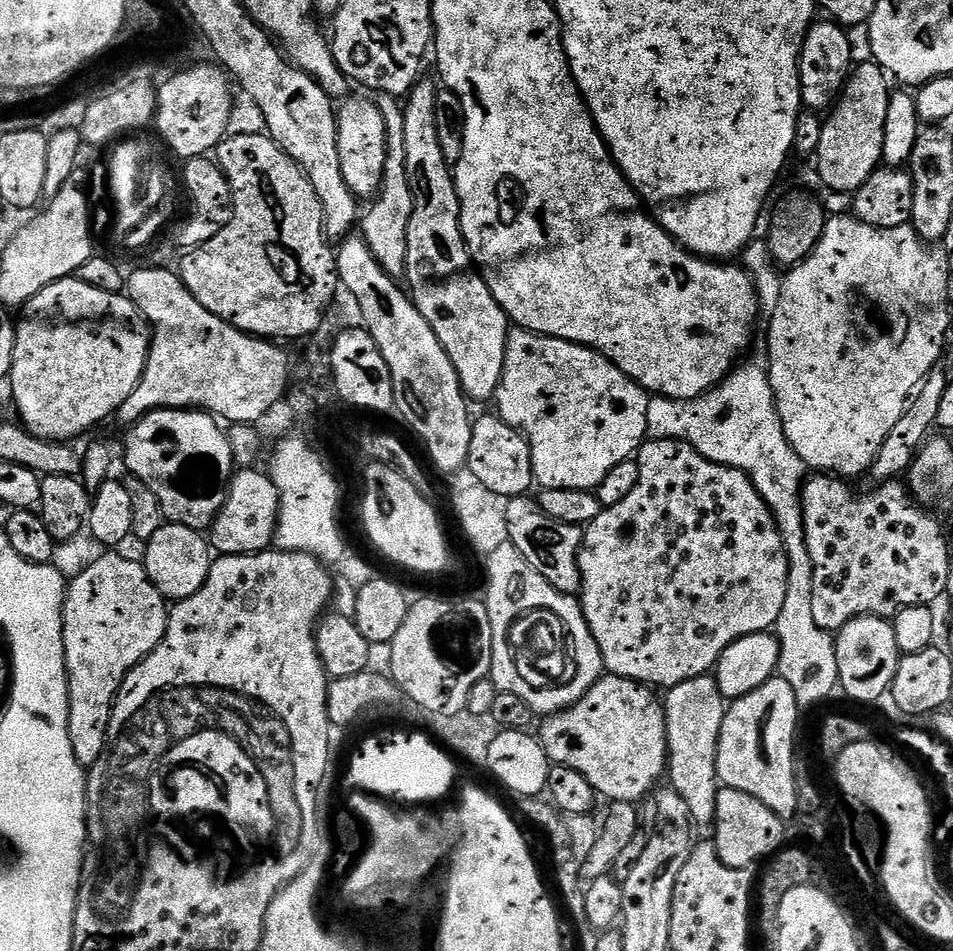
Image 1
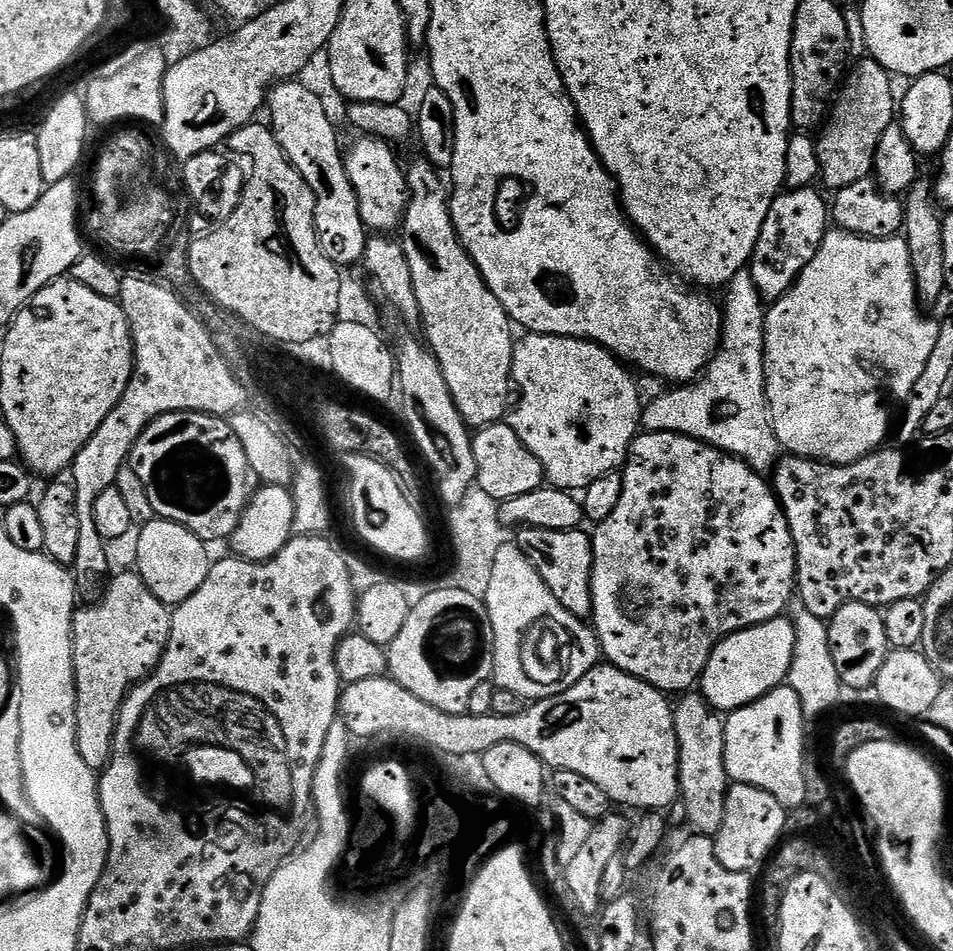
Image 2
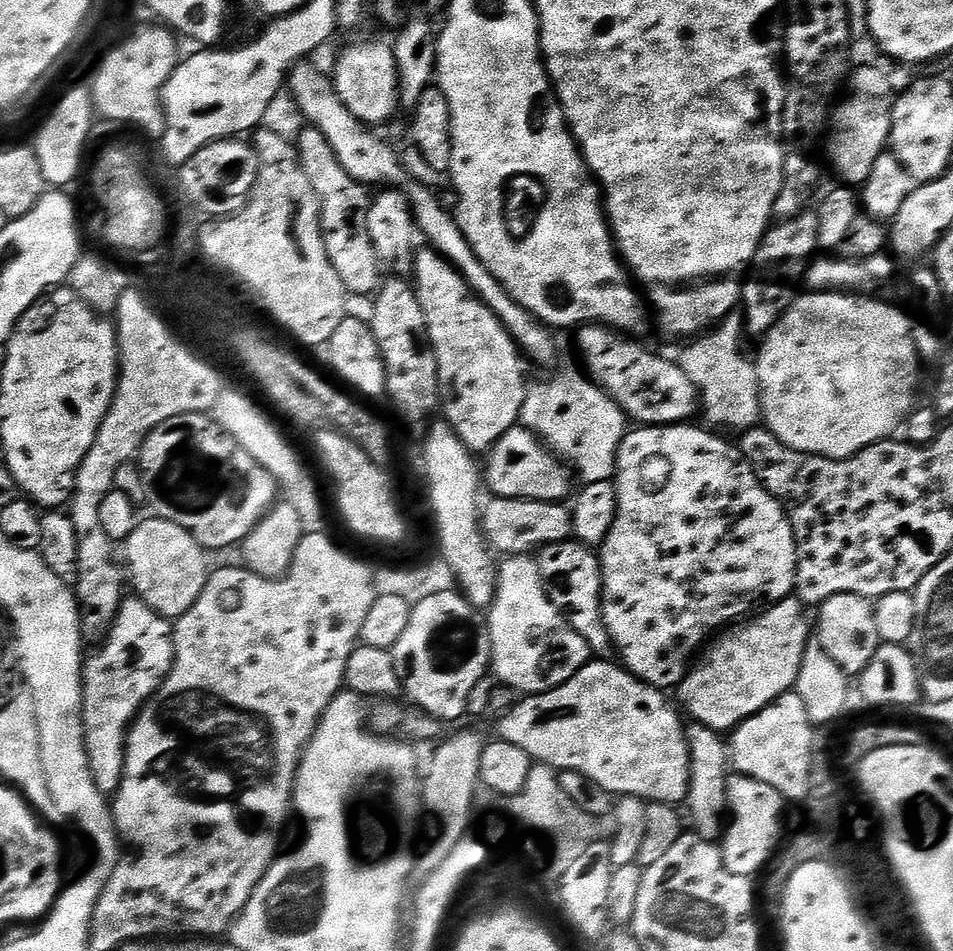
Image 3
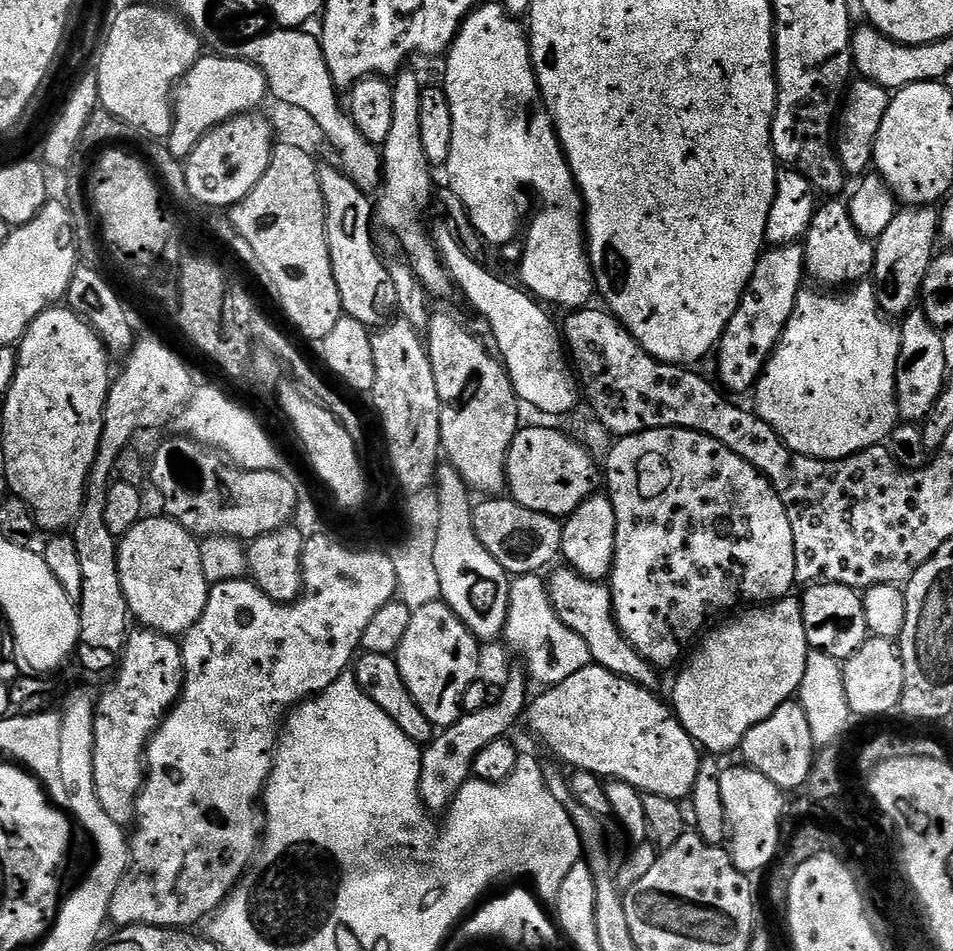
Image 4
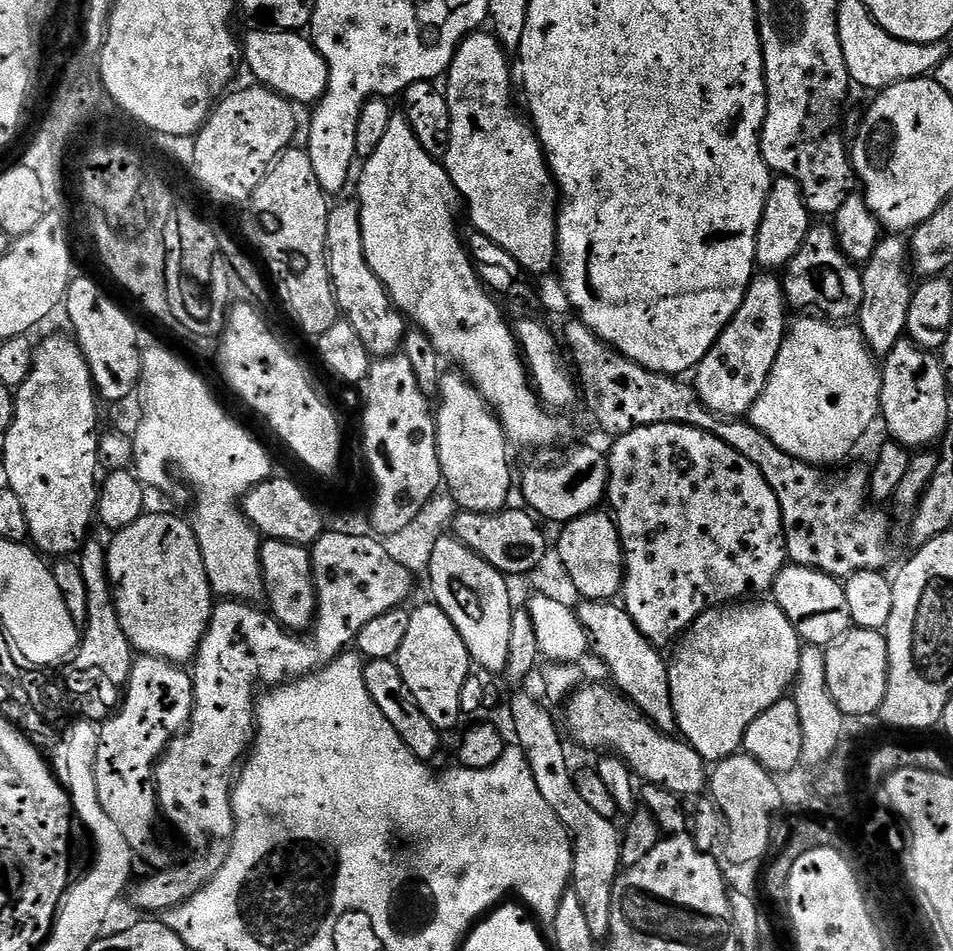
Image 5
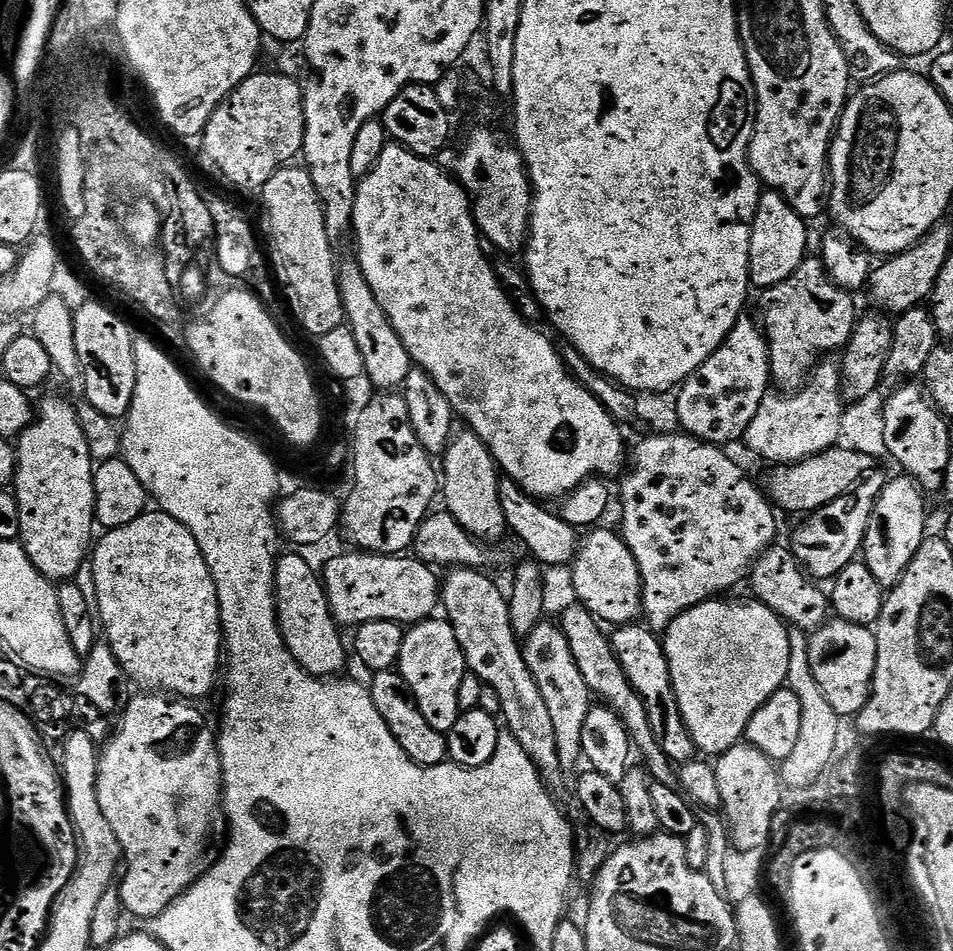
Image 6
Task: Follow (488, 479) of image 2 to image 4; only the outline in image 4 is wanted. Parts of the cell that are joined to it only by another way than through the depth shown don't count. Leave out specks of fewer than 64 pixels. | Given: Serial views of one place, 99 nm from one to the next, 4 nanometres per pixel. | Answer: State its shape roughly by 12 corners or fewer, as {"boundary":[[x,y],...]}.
{"boundary":[[521,427],[506,492],[567,518],[593,495],[596,464],[579,439]]}

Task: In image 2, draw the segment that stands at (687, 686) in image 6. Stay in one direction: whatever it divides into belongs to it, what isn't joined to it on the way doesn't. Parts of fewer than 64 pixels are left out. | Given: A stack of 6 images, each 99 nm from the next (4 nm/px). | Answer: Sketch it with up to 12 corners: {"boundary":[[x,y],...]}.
{"boundary":[[788,618],[726,637],[700,678],[721,714],[787,681]]}

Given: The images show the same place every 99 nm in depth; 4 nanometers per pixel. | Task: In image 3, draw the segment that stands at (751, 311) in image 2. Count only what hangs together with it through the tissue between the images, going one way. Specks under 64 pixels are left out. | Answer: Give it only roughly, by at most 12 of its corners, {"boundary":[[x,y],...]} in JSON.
{"boundary":[[743,315],[678,356],[702,416],[735,434],[762,420]]}

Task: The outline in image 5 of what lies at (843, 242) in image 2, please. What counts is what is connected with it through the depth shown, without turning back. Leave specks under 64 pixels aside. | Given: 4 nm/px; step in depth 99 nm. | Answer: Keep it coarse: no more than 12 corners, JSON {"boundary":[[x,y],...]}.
{"boundary":[[793,319],[750,422],[807,464],[880,416],[859,327]]}

